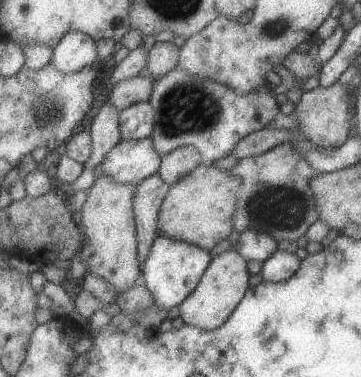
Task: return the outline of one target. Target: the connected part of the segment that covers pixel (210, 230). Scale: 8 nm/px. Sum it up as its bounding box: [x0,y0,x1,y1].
[157,162,241,252]

